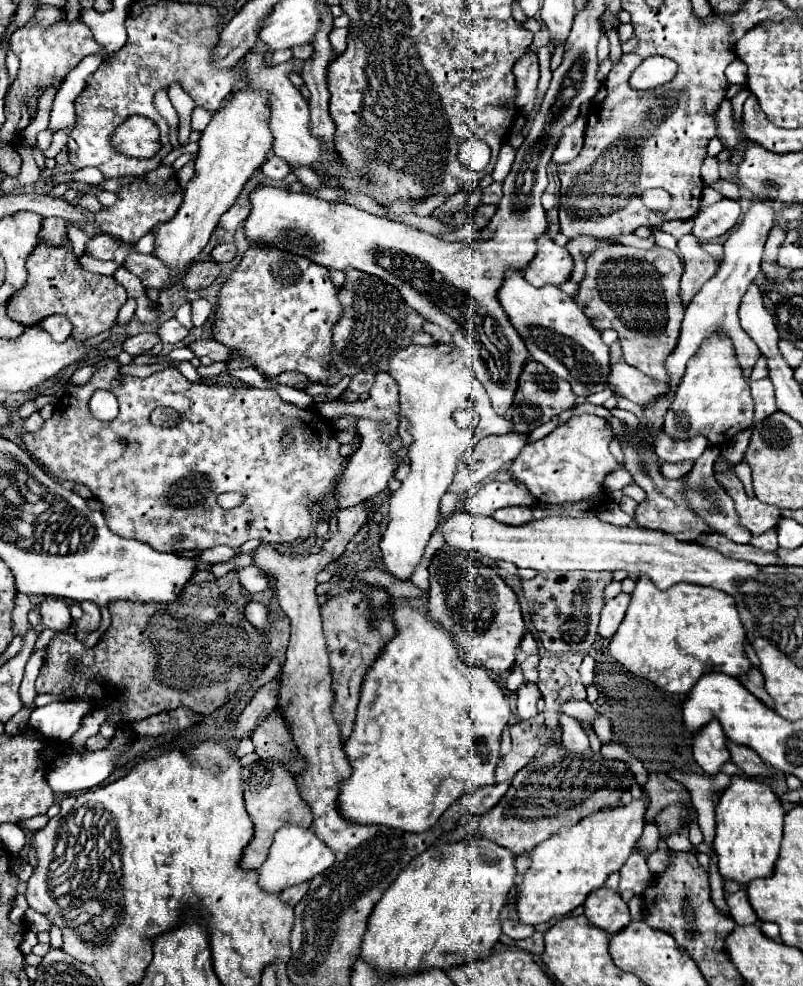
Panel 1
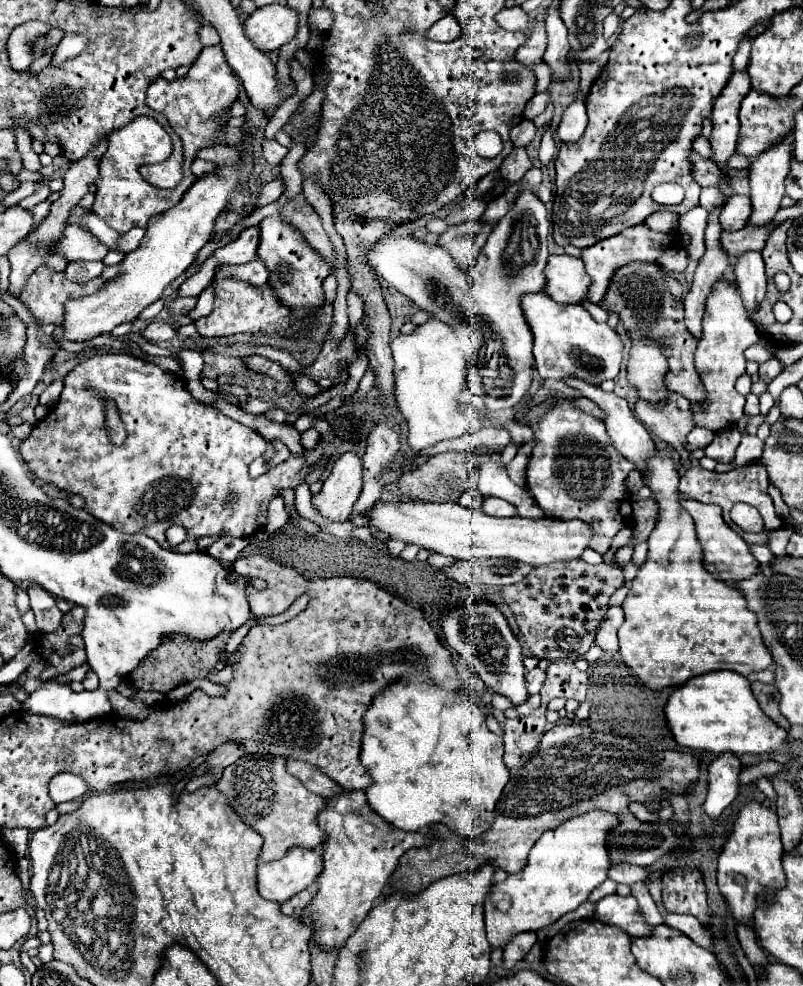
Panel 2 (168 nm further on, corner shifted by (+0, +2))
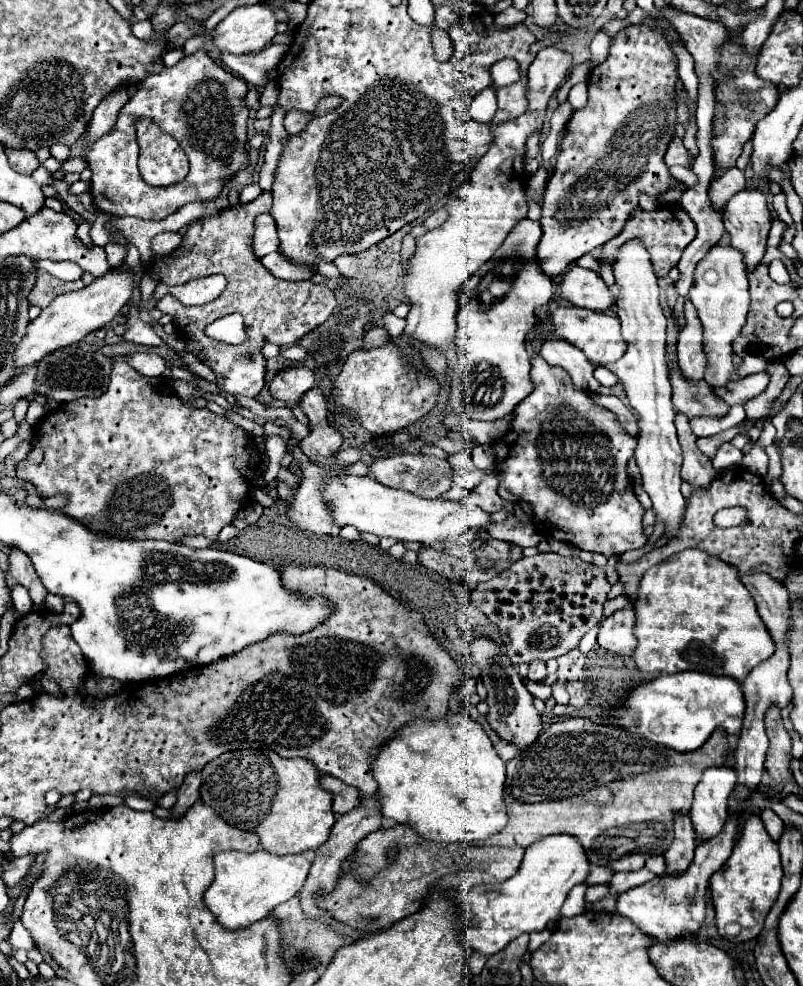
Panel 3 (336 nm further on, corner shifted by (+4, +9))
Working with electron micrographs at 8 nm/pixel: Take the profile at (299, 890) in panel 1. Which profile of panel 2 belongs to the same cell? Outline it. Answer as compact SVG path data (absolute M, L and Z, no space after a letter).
M316 883L310 885L310 887L306 887L302 893L294 895L292 899L280 903L282 913L284 913L284 915L290 915L290 917L300 917L300 911L304 909L304 905L308 905L308 901L310 901L310 897L312 897L314 893L316 893Z

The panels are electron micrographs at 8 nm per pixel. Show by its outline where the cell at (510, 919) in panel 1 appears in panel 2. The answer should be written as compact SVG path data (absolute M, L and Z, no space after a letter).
M526 931L526 933L518 933L514 935L506 945L504 945L504 967L512 969L516 965L518 959L522 959L530 947L536 943L536 933L534 931Z

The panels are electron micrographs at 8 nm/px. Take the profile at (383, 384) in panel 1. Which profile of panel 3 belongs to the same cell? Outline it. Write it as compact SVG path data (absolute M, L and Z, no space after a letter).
M346 254L346 256L338 256L334 260L334 266L340 270L342 276L346 278L352 278L356 272L358 272L358 258L352 256L352 254Z

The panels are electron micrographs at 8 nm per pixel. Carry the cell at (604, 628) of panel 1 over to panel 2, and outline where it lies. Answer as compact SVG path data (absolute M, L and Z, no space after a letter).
M608 607L598 633L596 633L596 643L604 649L604 651L618 651L618 629L624 623L624 613L622 607Z

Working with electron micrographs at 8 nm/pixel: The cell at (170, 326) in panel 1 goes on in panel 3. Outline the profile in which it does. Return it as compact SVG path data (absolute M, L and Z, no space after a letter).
M128 318L122 338L126 342L140 344L140 346L160 346L162 344L162 338L152 330L152 326L140 318Z

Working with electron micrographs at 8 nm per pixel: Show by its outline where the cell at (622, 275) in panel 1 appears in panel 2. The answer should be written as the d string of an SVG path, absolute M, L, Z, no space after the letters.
M632 261L614 273L600 301L600 307L620 315L630 341L650 341L660 345L662 353L668 359L668 373L664 375L668 389L682 393L684 397L688 397L688 401L702 401L704 387L700 385L700 377L694 367L694 351L698 339L694 339L684 325L682 293L684 289L680 281L666 273L658 263Z

